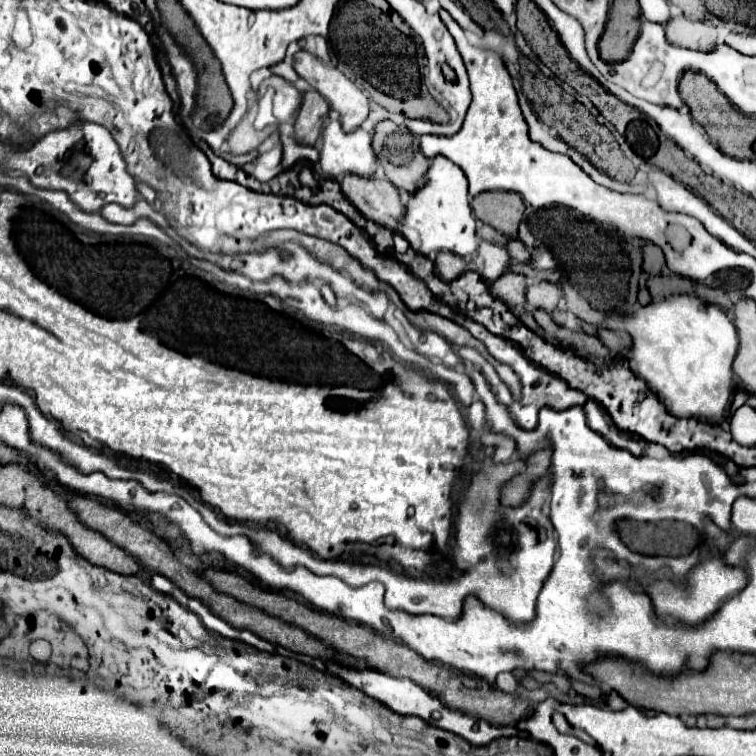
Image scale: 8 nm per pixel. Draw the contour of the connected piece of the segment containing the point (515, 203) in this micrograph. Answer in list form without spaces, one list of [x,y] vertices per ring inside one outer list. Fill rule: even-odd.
[[[482,192],[472,200],[478,220],[500,230],[508,238],[518,238],[518,224],[524,212],[522,198],[514,192]]]

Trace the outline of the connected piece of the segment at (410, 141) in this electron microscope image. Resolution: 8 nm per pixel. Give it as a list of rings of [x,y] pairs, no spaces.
[[[394,130],[386,136],[386,142],[374,140],[374,152],[386,178],[396,188],[414,194],[420,186],[424,186],[424,174],[428,172],[430,160],[424,158],[418,136],[412,132]]]

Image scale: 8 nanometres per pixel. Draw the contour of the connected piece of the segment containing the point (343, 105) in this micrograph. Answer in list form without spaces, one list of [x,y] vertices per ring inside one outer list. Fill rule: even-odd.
[[[300,50],[294,58],[294,68],[296,72],[300,74],[300,78],[304,78],[314,90],[318,90],[330,104],[332,110],[338,110],[340,112],[340,122],[342,122],[342,128],[346,132],[352,132],[354,128],[358,128],[366,118],[368,118],[368,98],[356,88],[354,82],[350,82],[340,70],[336,68],[328,68],[324,66],[314,54],[306,52],[306,50]]]

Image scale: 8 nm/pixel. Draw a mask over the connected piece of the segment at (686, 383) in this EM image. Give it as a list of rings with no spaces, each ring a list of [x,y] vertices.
[[[680,294],[650,302],[634,314],[622,316],[622,322],[634,340],[628,354],[636,366],[636,374],[648,382],[670,414],[712,424],[728,418],[728,404],[734,394],[732,362],[738,352],[738,336],[722,308],[706,304],[696,296]]]

